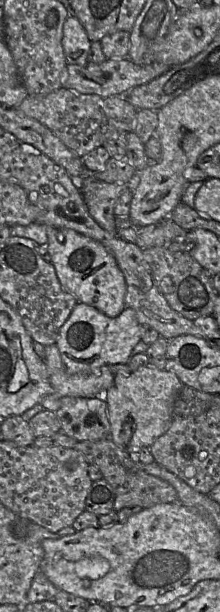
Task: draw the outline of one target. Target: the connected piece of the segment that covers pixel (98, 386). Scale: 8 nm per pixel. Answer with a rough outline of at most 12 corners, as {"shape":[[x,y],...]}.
{"shape":[[56,344],[44,361],[54,393],[53,412],[66,396],[100,398],[114,383],[109,366],[68,374]]}

